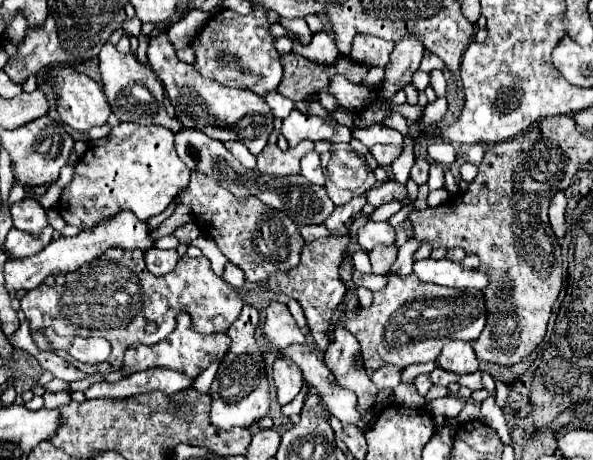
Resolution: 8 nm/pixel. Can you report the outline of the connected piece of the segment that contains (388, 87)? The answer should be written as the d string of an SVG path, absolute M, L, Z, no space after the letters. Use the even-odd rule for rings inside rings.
M407 32L401 36L401 40L395 42L395 48L391 52L391 62L385 70L385 82L381 86L381 94L385 98L391 98L399 88L403 88L413 72L417 72L421 58L425 54L423 42L413 34Z

